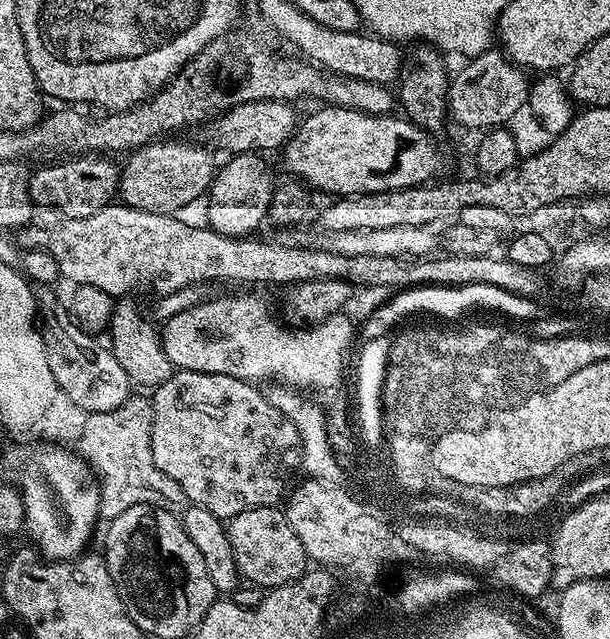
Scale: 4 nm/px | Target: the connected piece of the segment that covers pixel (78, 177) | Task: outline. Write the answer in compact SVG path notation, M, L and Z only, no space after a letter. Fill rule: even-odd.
M77 155L74 161L34 168L29 178L29 195L34 206L46 205L58 209L65 219L87 219L104 205L110 204L119 193L119 165L105 155Z

